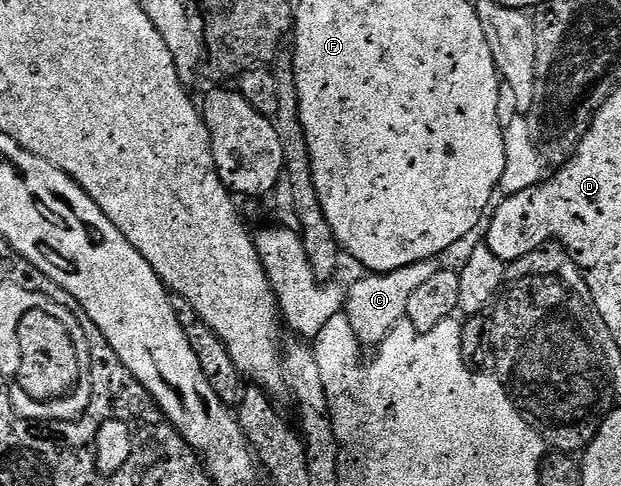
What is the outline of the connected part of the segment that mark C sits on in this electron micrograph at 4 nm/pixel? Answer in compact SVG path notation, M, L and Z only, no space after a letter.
M487 211L479 218L479 224L470 229L461 240L454 241L454 244L450 245L448 250L432 255L426 261L392 270L388 274L365 274L356 284L352 285L346 299L344 314L350 321L351 329L361 346L379 346L397 324L405 320L408 301L414 291L419 289L433 275L448 270L461 272L468 264L474 250L487 240L492 220L491 212Z

